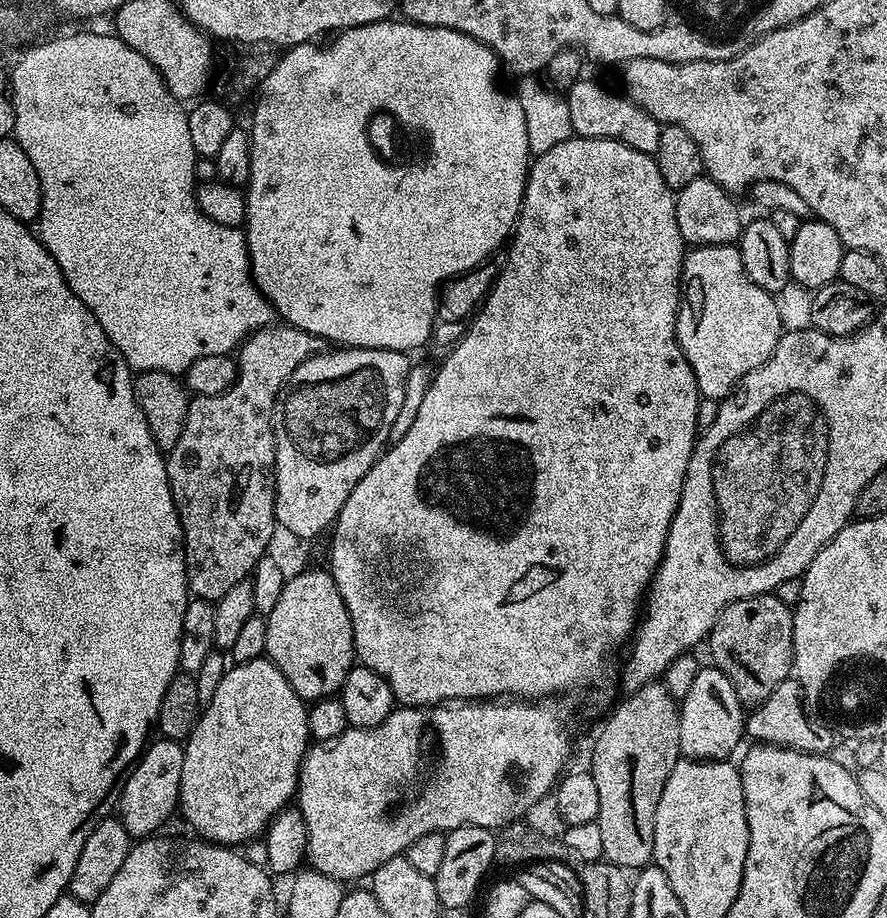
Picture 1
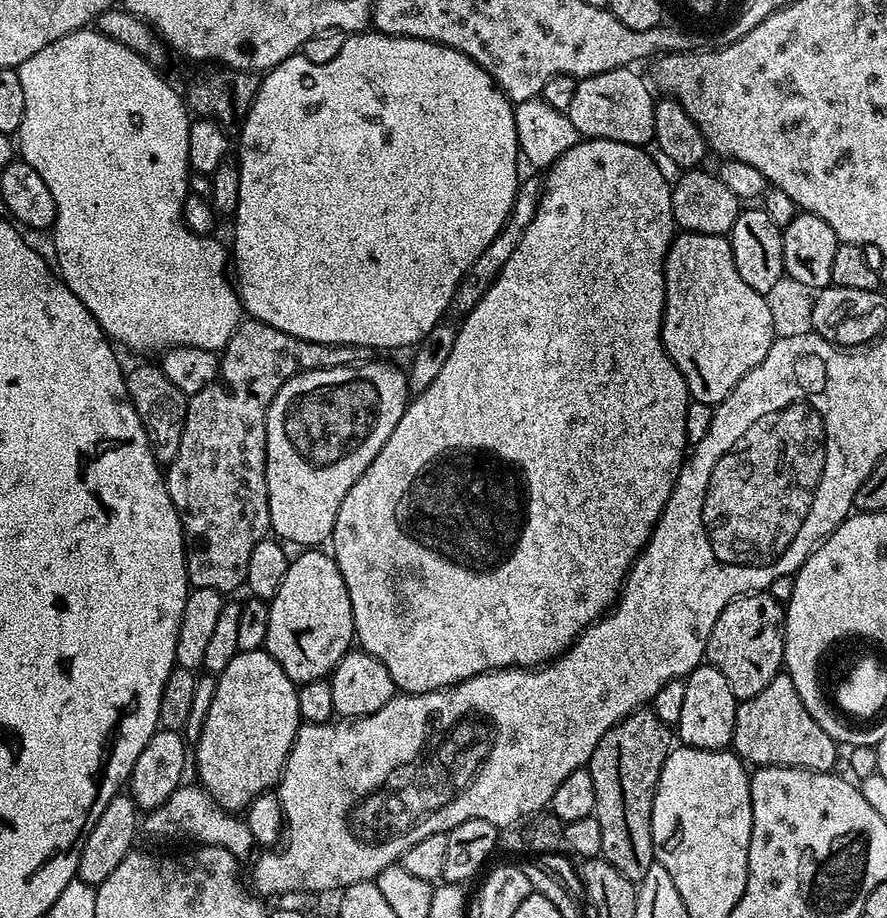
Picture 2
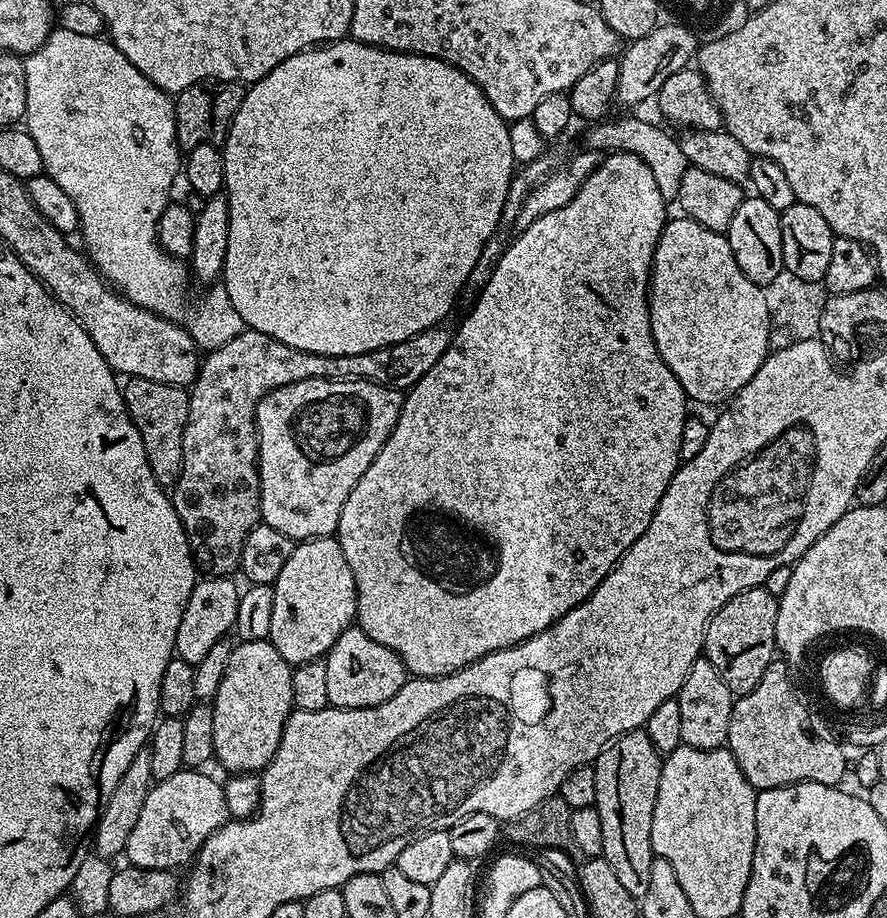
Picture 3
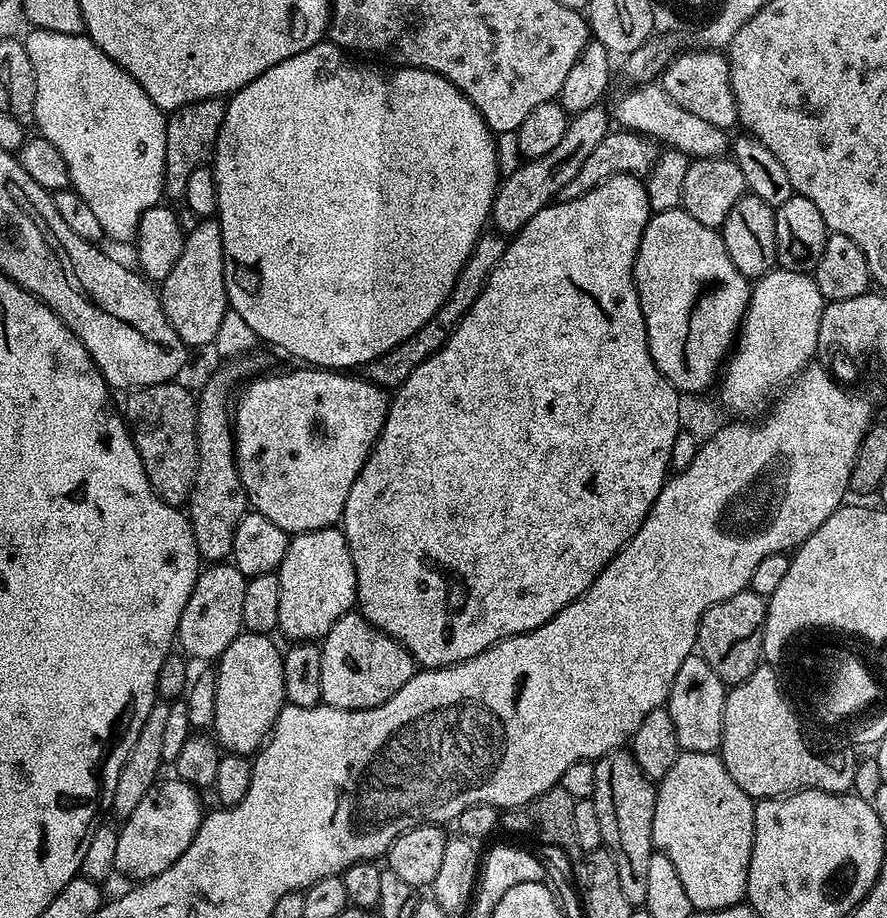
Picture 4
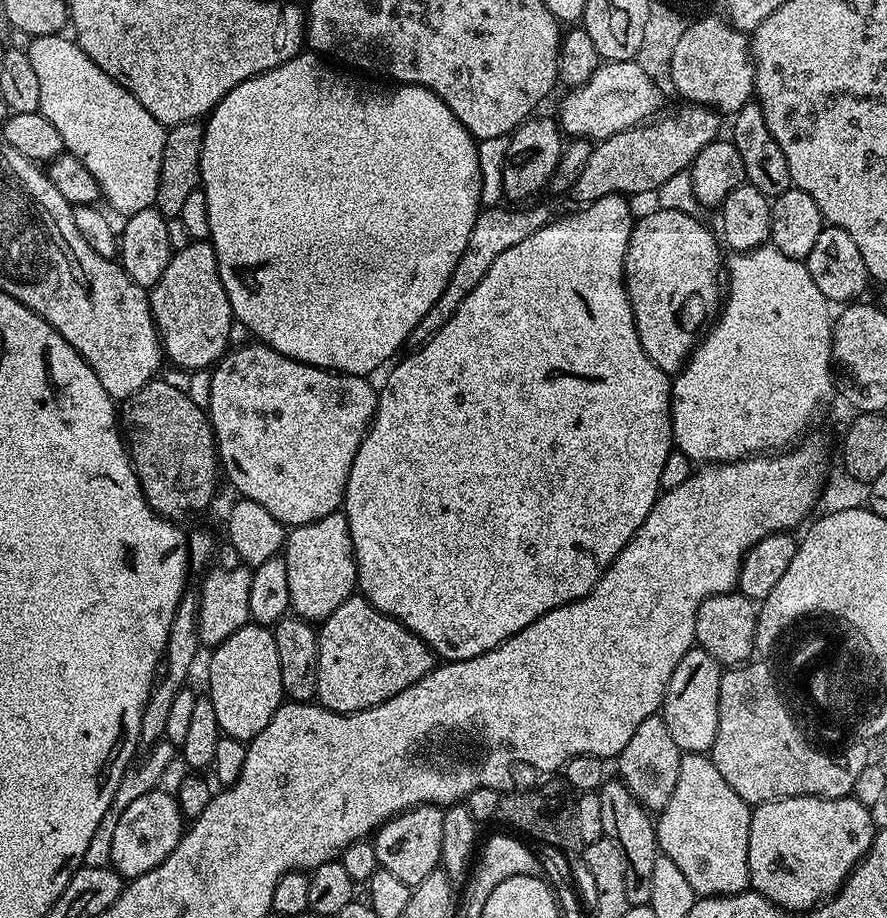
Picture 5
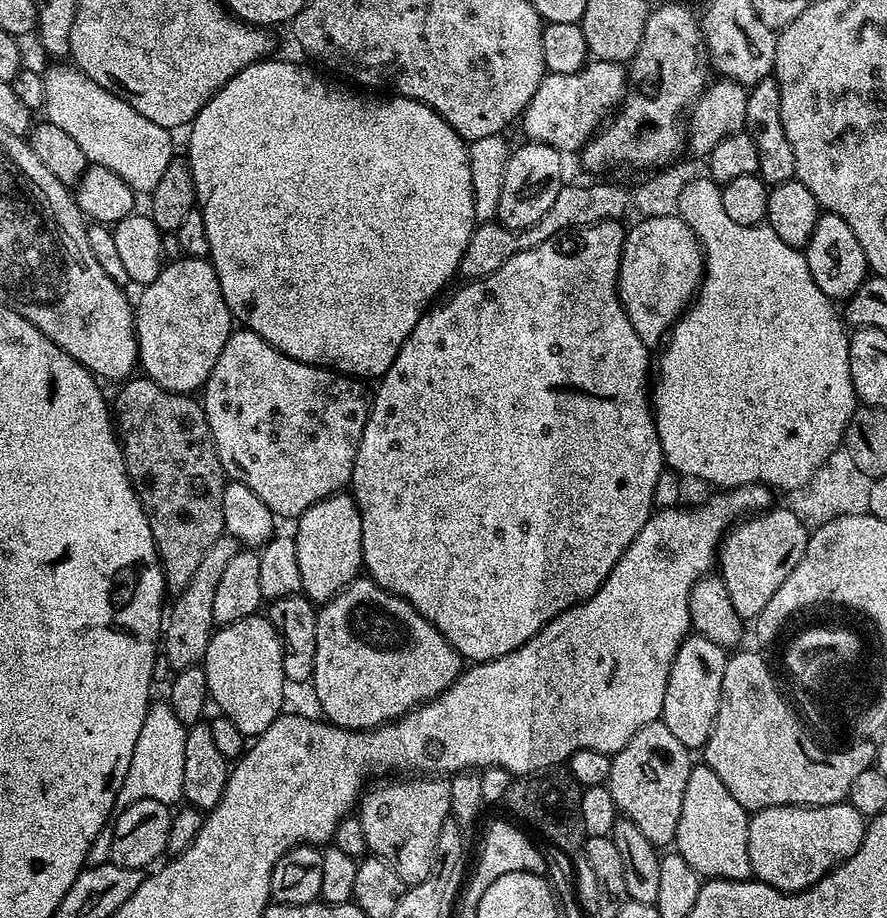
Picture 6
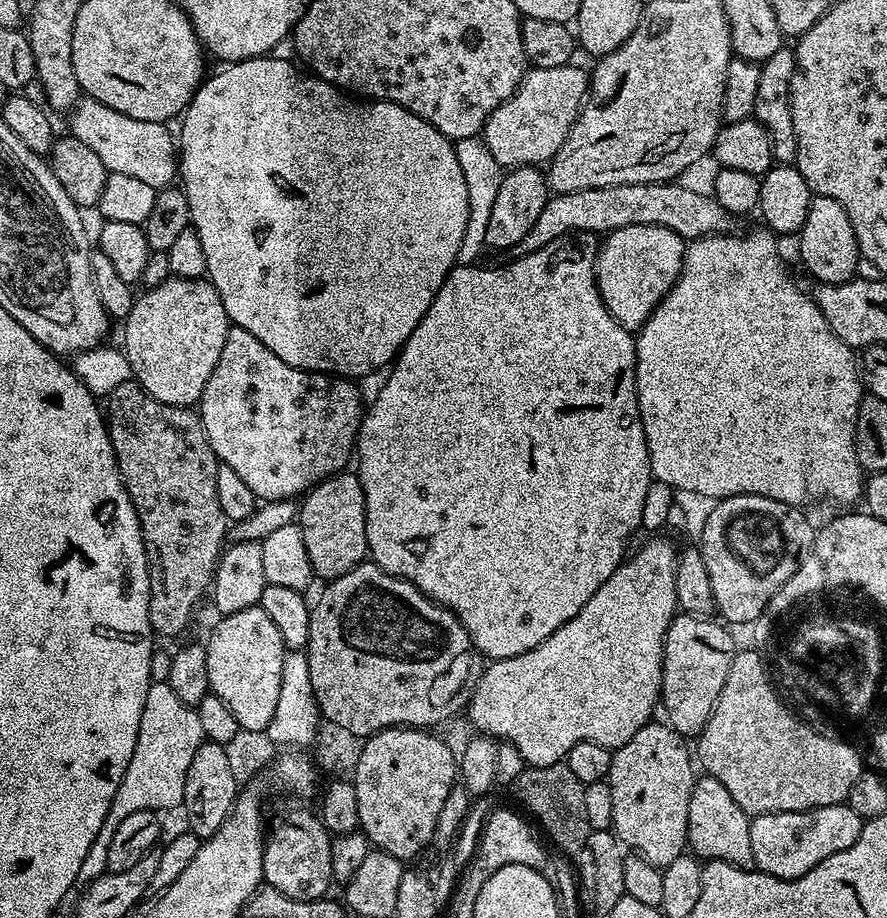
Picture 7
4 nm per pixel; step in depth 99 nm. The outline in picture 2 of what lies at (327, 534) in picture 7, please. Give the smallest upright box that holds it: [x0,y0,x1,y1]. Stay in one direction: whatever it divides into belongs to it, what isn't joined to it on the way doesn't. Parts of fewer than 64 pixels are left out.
[264,550,356,686]

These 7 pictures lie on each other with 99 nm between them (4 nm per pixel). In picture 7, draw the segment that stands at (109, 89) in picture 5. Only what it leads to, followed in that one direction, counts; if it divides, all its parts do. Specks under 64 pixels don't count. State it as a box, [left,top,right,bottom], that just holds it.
[71,98,178,190]

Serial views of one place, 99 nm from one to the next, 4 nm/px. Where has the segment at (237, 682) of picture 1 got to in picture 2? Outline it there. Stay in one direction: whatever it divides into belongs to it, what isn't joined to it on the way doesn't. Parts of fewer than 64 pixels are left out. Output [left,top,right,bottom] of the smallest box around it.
[194,650,302,814]

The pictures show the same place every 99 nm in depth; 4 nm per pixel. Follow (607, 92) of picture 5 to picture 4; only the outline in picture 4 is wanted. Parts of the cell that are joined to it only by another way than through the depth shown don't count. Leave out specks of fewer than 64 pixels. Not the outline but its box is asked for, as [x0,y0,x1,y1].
[614,83,730,160]

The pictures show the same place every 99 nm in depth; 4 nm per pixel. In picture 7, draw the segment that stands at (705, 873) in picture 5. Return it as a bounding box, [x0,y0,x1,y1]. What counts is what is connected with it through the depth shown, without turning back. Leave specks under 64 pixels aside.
[688,774,756,868]

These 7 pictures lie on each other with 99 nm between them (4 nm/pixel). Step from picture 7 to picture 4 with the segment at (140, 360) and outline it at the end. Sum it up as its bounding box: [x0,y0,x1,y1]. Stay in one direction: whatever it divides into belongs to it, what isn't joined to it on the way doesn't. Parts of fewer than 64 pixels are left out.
[158,219,230,350]

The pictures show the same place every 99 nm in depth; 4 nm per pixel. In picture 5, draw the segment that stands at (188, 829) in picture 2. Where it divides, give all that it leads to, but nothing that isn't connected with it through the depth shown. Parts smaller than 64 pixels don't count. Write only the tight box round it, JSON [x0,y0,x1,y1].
[110,790,186,880]

